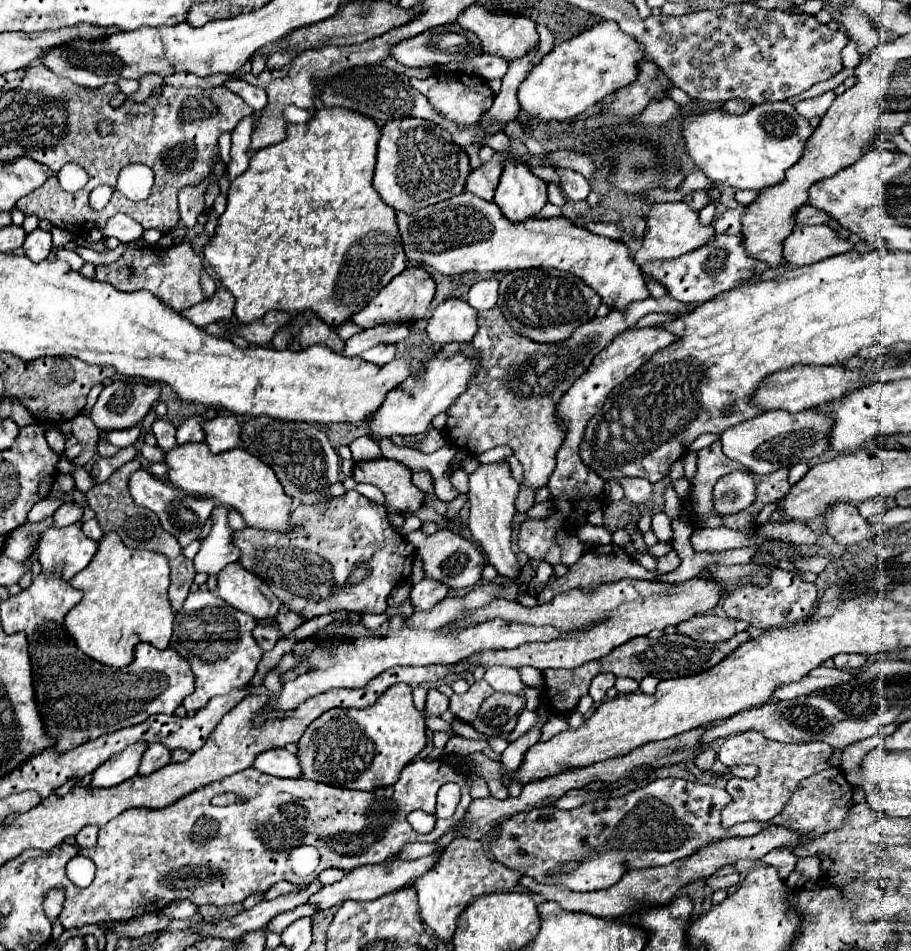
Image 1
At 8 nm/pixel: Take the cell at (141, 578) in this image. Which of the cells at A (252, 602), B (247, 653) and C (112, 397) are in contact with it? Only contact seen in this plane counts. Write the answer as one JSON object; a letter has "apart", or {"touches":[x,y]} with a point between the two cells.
{"A":"apart","B":{"touches":[172,629]},"C":"apart"}

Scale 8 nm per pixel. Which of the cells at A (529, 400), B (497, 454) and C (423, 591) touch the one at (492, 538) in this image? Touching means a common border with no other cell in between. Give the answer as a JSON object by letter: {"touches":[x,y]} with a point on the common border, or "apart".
{"A":{"touches":[515,499]},"B":{"touches":[493,463]},"C":"apart"}

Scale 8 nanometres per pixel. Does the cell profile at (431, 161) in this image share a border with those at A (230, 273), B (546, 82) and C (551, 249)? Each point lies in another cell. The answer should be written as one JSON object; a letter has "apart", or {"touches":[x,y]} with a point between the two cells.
{"A":{"touches":[373,175]},"B":"apart","C":{"touches":[429,205]}}

